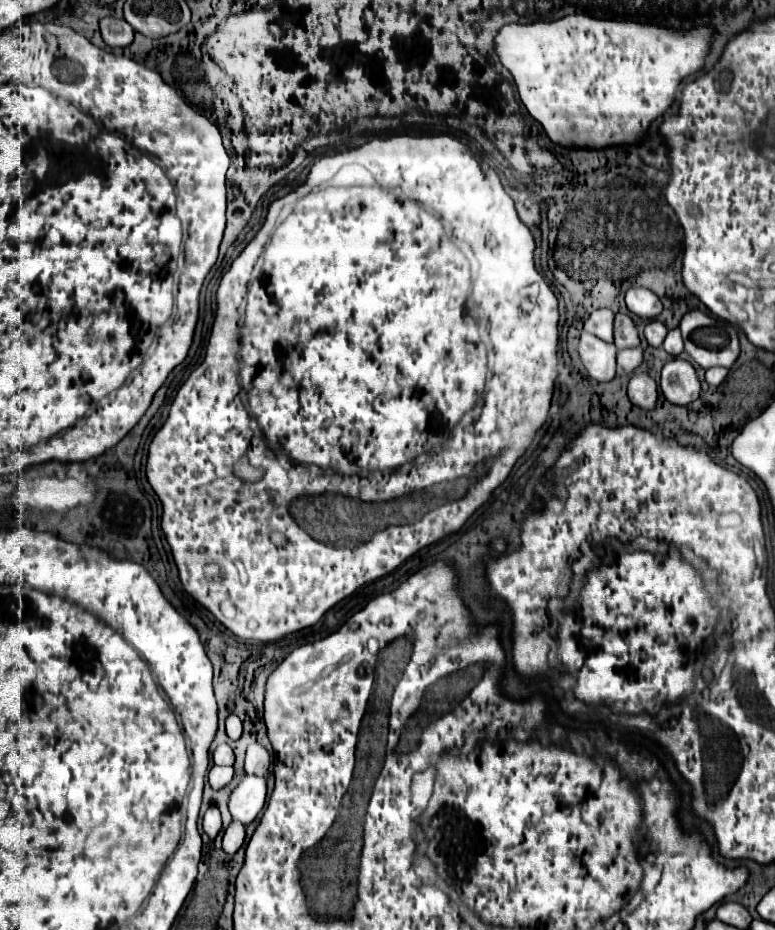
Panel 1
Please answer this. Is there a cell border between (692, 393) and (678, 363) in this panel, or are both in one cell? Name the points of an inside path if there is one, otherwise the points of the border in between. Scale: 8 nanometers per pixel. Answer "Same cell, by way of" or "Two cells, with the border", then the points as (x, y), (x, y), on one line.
Same cell, by way of (682, 378)

